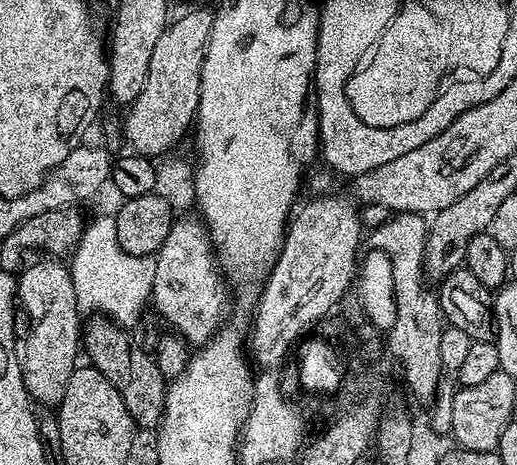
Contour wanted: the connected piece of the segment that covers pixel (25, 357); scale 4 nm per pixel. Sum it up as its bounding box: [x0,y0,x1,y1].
[16,256,82,407]

